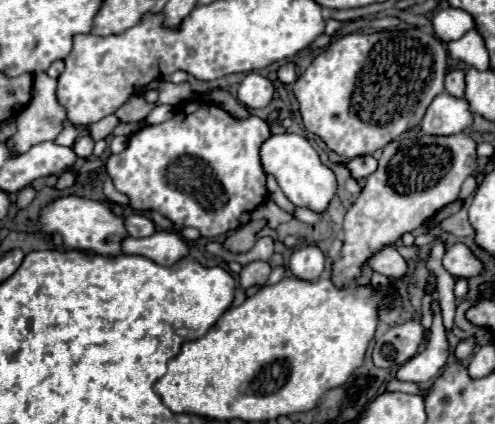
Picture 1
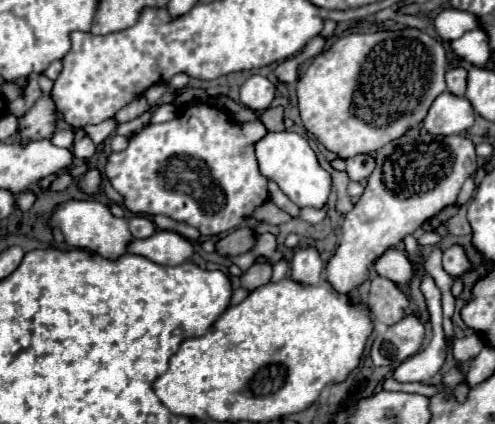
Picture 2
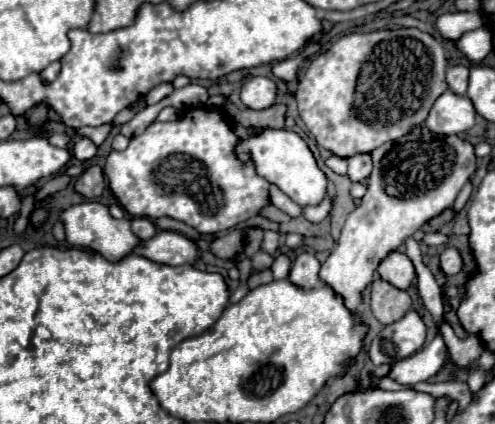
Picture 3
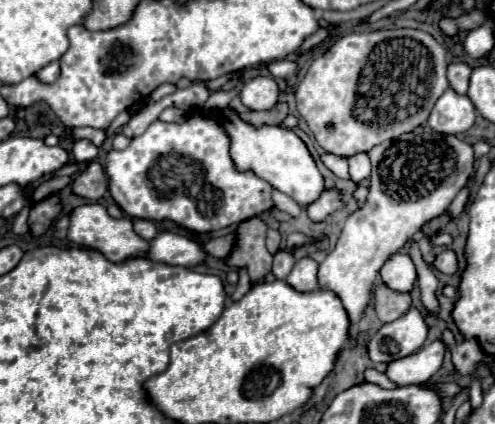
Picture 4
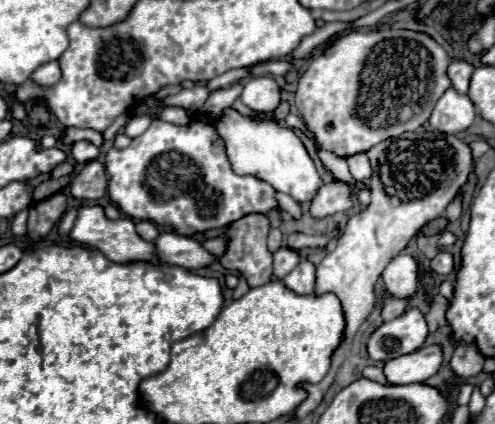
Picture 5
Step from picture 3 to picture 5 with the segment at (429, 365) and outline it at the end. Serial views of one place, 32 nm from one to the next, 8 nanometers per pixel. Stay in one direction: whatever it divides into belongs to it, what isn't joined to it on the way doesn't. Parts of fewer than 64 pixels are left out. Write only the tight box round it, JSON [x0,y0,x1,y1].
[384,346,442,384]

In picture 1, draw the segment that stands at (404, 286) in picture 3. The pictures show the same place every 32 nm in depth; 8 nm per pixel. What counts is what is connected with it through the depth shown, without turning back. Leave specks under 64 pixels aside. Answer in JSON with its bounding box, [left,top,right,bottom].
[368,246,408,280]

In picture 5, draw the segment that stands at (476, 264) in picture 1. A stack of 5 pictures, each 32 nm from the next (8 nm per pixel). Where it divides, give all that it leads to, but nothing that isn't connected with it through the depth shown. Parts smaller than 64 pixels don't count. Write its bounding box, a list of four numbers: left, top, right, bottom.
[430,250,454,274]

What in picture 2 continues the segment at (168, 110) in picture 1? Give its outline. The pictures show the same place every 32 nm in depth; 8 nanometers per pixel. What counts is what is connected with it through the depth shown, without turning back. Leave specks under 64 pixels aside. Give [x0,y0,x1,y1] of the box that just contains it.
[150,104,177,123]

